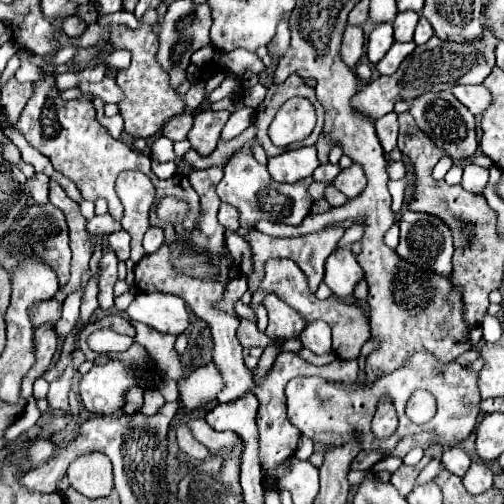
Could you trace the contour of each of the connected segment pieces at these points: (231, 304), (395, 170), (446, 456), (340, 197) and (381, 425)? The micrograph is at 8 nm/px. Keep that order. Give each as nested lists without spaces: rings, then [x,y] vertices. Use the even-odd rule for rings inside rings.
[[[237,277],[226,286],[224,295],[219,301],[219,309],[225,313],[235,313],[235,303],[241,299],[247,291],[248,284],[246,277]]]
[[[391,161],[387,164],[390,180],[399,180],[406,175],[406,168],[403,161]]]
[[[451,447],[451,449],[447,449],[445,453],[443,453],[443,465],[451,471],[451,473],[455,473],[455,475],[459,475],[459,477],[463,477],[465,475],[465,471],[469,469],[469,465],[471,465],[471,459],[469,459],[469,455],[461,449],[461,447]]]
[[[325,189],[325,199],[327,199],[327,203],[331,207],[341,207],[347,201],[347,197],[341,191],[337,191],[337,189]]]
[[[383,395],[377,403],[377,411],[373,417],[373,433],[377,439],[387,439],[395,433],[397,429],[397,413],[393,407],[393,399]]]

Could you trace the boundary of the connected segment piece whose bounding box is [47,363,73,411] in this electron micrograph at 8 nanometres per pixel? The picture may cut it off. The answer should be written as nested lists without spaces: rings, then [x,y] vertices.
[[[69,363],[69,367],[65,369],[65,373],[61,375],[61,379],[57,379],[57,381],[53,381],[53,383],[49,385],[47,401],[49,401],[49,409],[51,409],[51,411],[59,411],[59,409],[69,411],[67,391],[69,391],[71,377],[73,377],[73,367],[71,367],[71,363]]]

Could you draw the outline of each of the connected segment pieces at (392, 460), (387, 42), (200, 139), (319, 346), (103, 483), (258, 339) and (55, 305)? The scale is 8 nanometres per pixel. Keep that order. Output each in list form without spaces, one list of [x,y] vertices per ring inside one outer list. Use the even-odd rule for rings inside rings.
[[[387,457],[387,459],[381,459],[373,469],[375,469],[375,471],[387,469],[389,473],[395,473],[399,467],[401,467],[401,459],[399,459],[399,457]]]
[[[391,23],[377,25],[371,31],[369,41],[367,41],[367,57],[369,57],[369,61],[375,65],[391,49],[393,43],[395,43],[395,39],[393,39],[393,27],[391,27]]]
[[[207,109],[207,111],[195,113],[195,123],[187,135],[187,141],[199,155],[211,155],[227,119],[229,119],[229,111],[219,113],[219,111]]]
[[[313,321],[313,323],[305,325],[299,339],[301,339],[303,347],[311,349],[317,355],[331,351],[331,329],[323,321]]]
[[[85,453],[67,469],[69,485],[89,499],[107,497],[113,491],[111,461],[103,453]]]
[[[241,319],[237,337],[239,337],[239,341],[241,341],[243,347],[261,347],[261,349],[265,349],[273,341],[265,333],[261,333],[255,323],[251,323],[247,319]]]
[[[49,299],[49,301],[43,301],[43,303],[35,305],[33,313],[31,313],[33,325],[37,325],[37,327],[45,325],[45,323],[55,325],[61,319],[61,307],[63,305],[59,301],[55,301],[55,299]]]

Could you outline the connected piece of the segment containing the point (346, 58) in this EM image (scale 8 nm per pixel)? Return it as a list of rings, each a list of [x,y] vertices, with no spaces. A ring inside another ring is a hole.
[[[347,25],[345,33],[343,33],[343,43],[341,43],[341,61],[349,67],[355,67],[359,63],[359,57],[363,55],[363,29],[355,27],[355,25]]]

